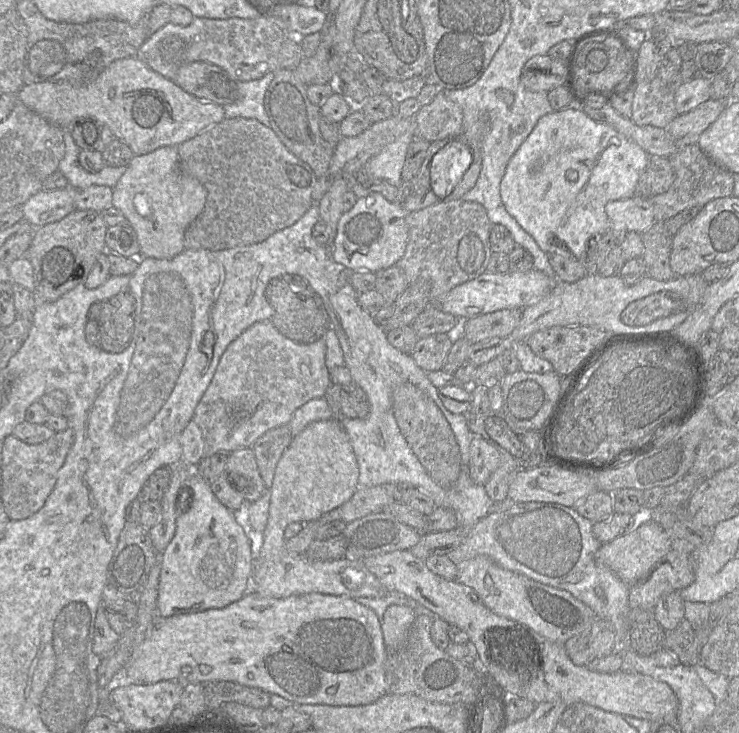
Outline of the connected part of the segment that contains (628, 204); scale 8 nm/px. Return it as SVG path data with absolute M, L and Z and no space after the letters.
M637 195L610 201L605 211L611 222L611 230L621 234L631 231L642 234L656 222L650 200Z

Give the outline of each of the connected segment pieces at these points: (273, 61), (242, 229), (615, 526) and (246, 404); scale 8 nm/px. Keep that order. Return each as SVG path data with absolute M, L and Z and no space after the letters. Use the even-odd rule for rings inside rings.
M264 15L254 19L194 18L188 26L169 22L158 29L143 42L136 58L170 80L181 66L204 61L222 68L236 82L251 81L282 69L279 66L278 54L287 38L288 31L282 27L282 22Z
M225 118L223 121L202 131L195 137L177 146L179 166L183 173L200 181L206 189L206 202L201 213L190 223L184 234L184 249L220 251L239 246L246 246L262 242L275 232L293 225L299 220L313 203L312 192L318 178L312 168L304 161L292 154L280 141L275 132L268 126L254 118Z
M644 502L644 507L643 507L642 511L640 511L639 513L637 513L635 515L614 512L608 518L593 524L593 528L592 528L593 535L600 543L602 543L602 544L608 543L617 537L620 537L622 535L626 535L626 534L632 532L639 526L639 524L641 522L652 521L650 519L650 511L651 510L652 509L645 508L645 502Z
M270 320L257 322L247 328L227 346L208 388L195 408L193 421L202 431L203 457L252 447L268 430L288 425L294 412L303 404L322 398L331 383L325 354L325 338L311 344L299 344L282 335Z

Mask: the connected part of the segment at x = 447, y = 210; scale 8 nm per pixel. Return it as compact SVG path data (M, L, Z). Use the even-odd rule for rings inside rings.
M453 200L408 213L408 242L403 257L395 264L407 277L408 285L427 281L430 305L437 303L451 289L486 272L492 255L489 235L492 223L479 203Z

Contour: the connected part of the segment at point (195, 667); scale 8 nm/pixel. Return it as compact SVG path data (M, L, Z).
M248 591L241 599L224 608L207 609L200 612L176 614L168 617L159 616L156 610L154 623L141 644L135 649L129 662L124 667L124 676L120 681L133 683L155 683L162 680L176 681L182 686L189 683L202 683L211 680L228 680L239 684L260 688L270 694L278 694L293 704L315 704L333 706L359 706L375 702L388 693L386 680L386 660L388 650L384 643L381 624L376 613L358 603L349 596L336 596L311 592L285 598L262 596Z

